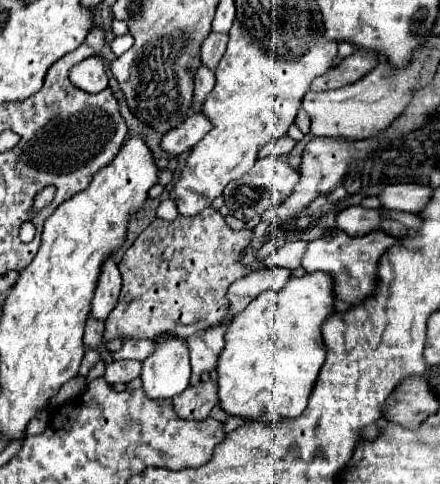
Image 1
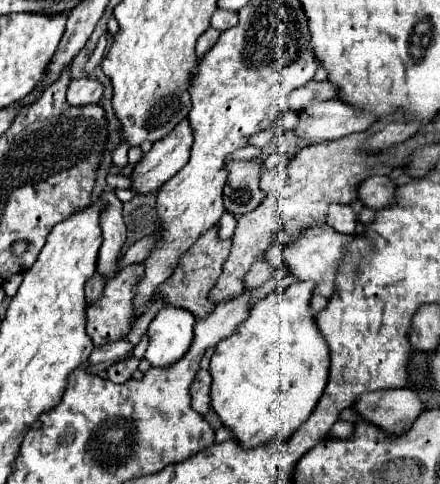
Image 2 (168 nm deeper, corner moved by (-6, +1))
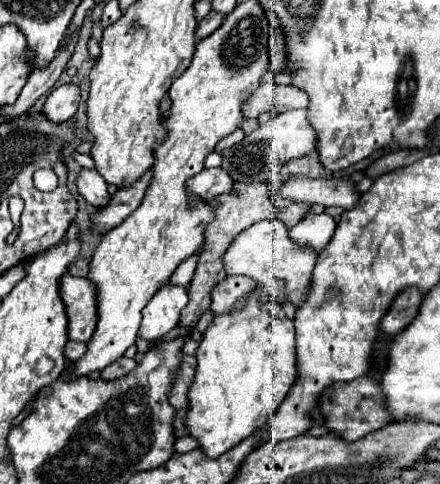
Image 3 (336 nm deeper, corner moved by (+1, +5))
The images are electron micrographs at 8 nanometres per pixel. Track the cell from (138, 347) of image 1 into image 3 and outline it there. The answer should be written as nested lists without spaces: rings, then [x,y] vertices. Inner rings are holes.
[[[71,341],[71,343],[65,347],[65,359],[69,359],[69,361],[77,361],[83,353],[85,353],[85,343],[75,343],[75,341]]]

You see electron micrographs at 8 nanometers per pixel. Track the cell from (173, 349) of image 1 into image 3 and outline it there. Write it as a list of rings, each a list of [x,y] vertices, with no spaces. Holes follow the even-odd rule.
[[[165,283],[149,305],[143,309],[143,321],[139,335],[149,343],[163,337],[167,331],[177,327],[181,309],[187,305],[187,289],[181,285]]]

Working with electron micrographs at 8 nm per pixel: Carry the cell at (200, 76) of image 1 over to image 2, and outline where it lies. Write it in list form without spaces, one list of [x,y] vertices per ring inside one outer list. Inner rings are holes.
[[[210,27],[210,29],[198,39],[198,47],[196,47],[196,55],[198,55],[198,59],[202,59],[202,57],[216,45],[218,37],[220,37],[220,33],[218,33],[216,29]]]

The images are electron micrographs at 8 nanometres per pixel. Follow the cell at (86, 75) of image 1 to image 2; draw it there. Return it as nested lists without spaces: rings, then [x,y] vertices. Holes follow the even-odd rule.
[[[82,77],[82,79],[72,79],[66,99],[70,105],[88,105],[88,103],[98,103],[102,99],[104,85],[94,79],[94,77]]]

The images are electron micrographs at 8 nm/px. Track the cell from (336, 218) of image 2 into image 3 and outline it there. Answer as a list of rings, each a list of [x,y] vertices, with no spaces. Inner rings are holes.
[[[321,213],[321,215],[307,215],[305,219],[301,219],[293,229],[289,229],[289,237],[295,243],[301,243],[303,247],[321,253],[321,249],[325,249],[325,245],[331,241],[333,231],[335,231],[333,217]]]

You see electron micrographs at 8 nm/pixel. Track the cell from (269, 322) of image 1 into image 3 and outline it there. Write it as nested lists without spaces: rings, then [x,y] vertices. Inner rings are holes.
[[[253,291],[247,299],[237,303],[233,313],[215,315],[211,325],[203,331],[203,339],[197,347],[197,369],[195,379],[189,385],[187,395],[187,415],[185,425],[193,439],[199,441],[199,449],[217,459],[243,439],[251,437],[255,431],[263,429],[277,413],[281,401],[287,397],[291,385],[295,383],[295,327],[293,321],[287,317],[273,317],[269,307],[261,303],[259,293]]]

